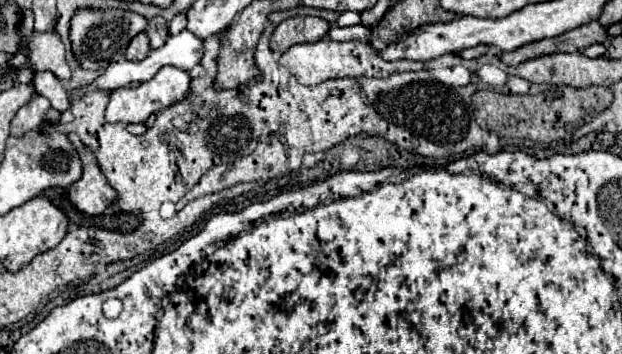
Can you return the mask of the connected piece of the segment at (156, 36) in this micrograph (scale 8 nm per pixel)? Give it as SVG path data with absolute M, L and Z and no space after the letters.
M156 16L154 20L148 22L148 26L146 26L144 32L150 38L150 46L152 48L160 48L166 42L166 38L168 38L168 22L164 18Z

